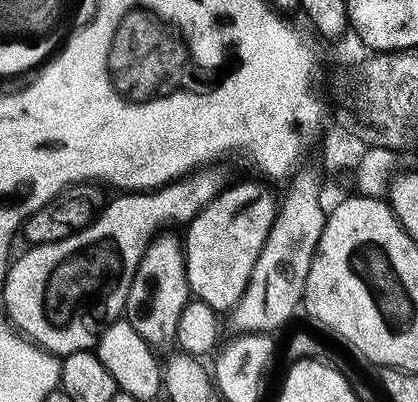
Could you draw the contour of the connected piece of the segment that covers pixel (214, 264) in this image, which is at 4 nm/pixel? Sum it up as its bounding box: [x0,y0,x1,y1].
[183,179,278,313]

